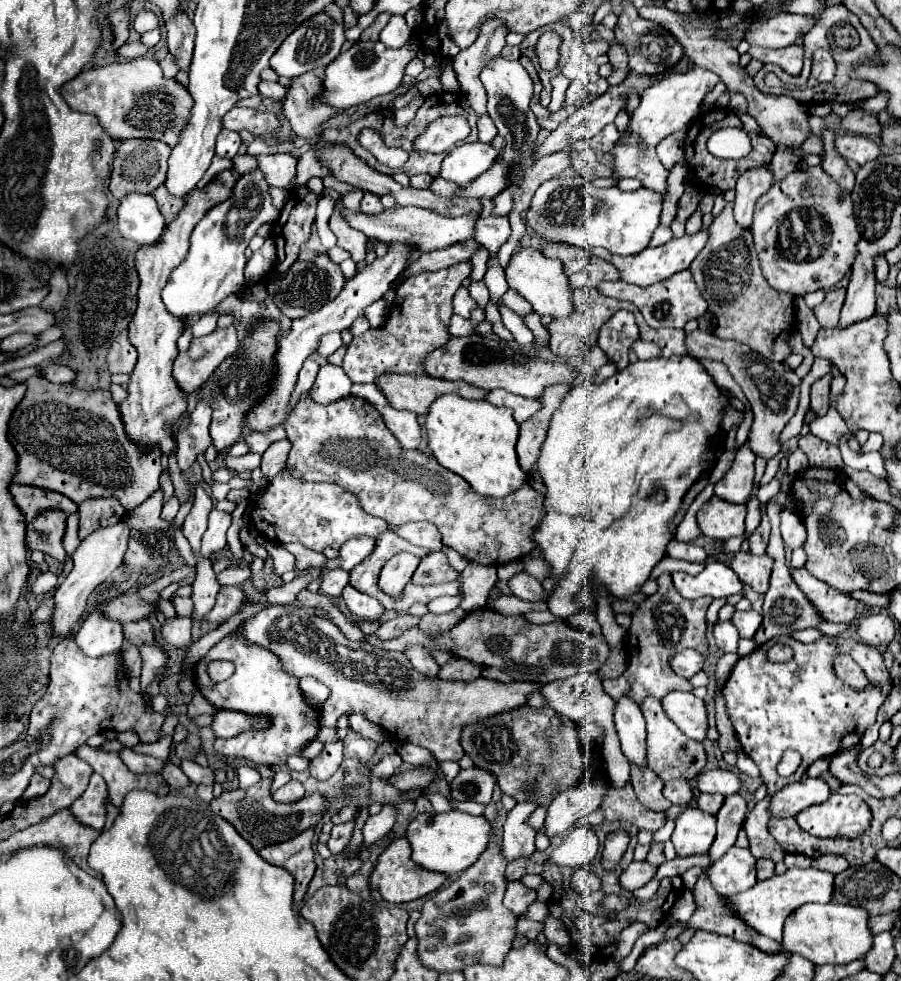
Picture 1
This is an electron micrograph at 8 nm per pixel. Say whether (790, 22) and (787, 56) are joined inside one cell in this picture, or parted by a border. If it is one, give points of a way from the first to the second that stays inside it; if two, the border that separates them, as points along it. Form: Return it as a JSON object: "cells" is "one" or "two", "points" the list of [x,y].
{"cells":"two","points":[[750,46],[757,45],[760,47],[779,49],[782,47],[788,47],[788,45],[797,44]]}

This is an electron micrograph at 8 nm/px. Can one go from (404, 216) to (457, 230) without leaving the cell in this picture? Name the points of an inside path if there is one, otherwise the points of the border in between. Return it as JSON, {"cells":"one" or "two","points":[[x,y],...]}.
{"cells":"one","points":[[429,228]]}

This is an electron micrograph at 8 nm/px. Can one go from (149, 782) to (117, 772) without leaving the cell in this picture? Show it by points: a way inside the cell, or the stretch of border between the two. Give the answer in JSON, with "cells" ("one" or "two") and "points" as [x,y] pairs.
{"cells":"one","points":[[133,784]]}

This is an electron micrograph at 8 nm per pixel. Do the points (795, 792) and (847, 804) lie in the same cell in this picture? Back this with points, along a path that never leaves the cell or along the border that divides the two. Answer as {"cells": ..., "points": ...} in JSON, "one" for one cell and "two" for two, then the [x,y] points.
{"cells":"two","points":[[795,816],[798,815],[798,813],[804,812],[804,809],[812,808],[814,805],[824,804],[829,798],[831,798],[833,794]]}

